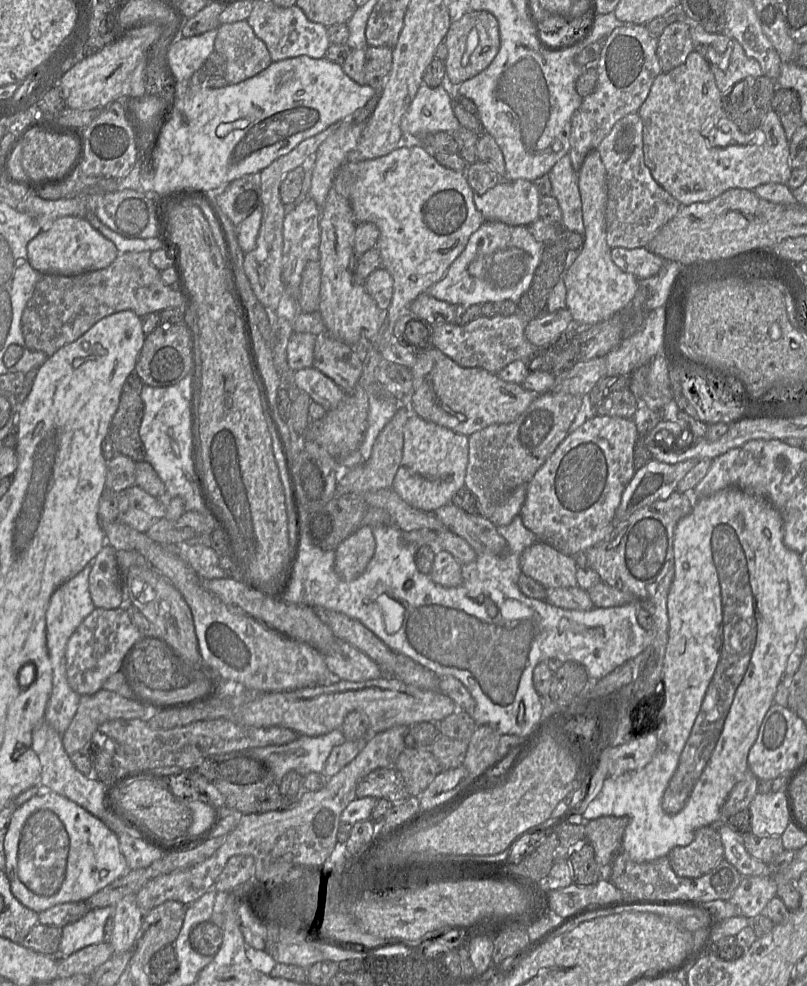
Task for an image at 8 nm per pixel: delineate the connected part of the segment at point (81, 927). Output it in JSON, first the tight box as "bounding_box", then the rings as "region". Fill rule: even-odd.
{"bounding_box":[59,906,114,957],"region":[[[114,906],[94,908],[78,921],[63,926],[59,956],[68,957],[89,945],[109,941],[111,935],[105,935],[104,926],[113,915]]]}

